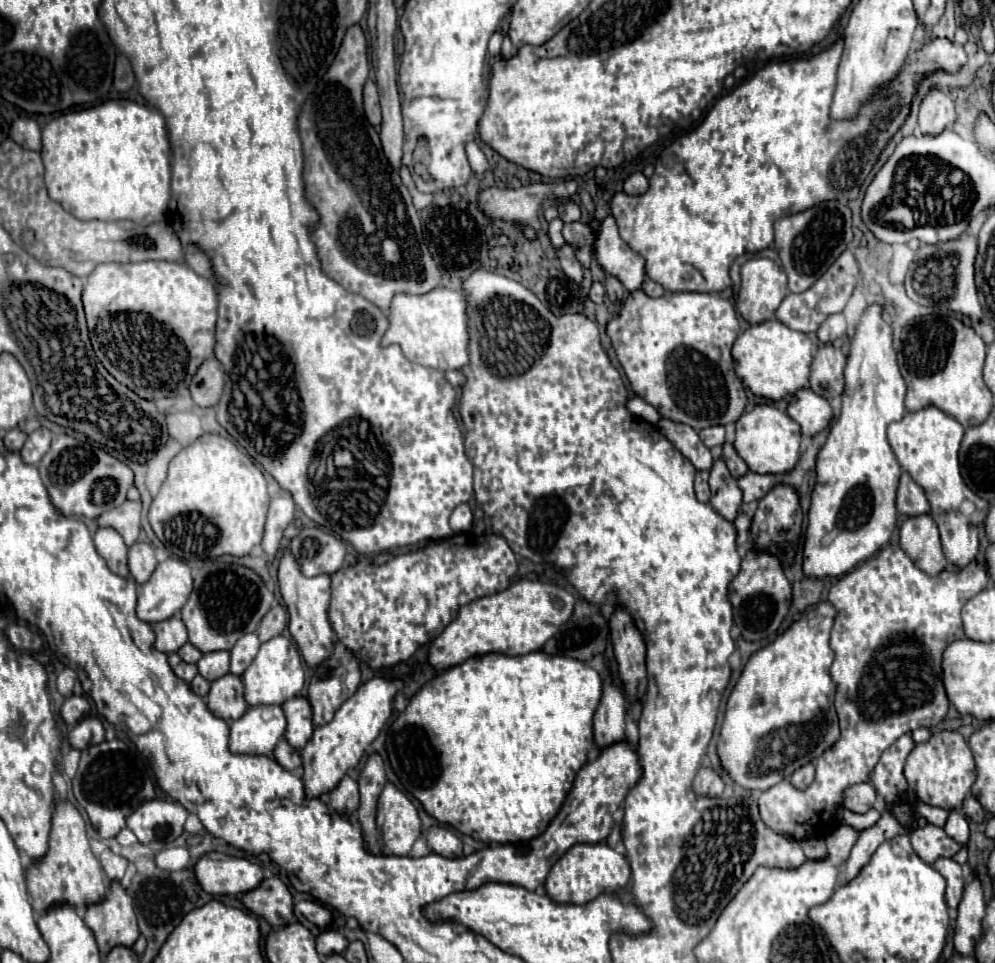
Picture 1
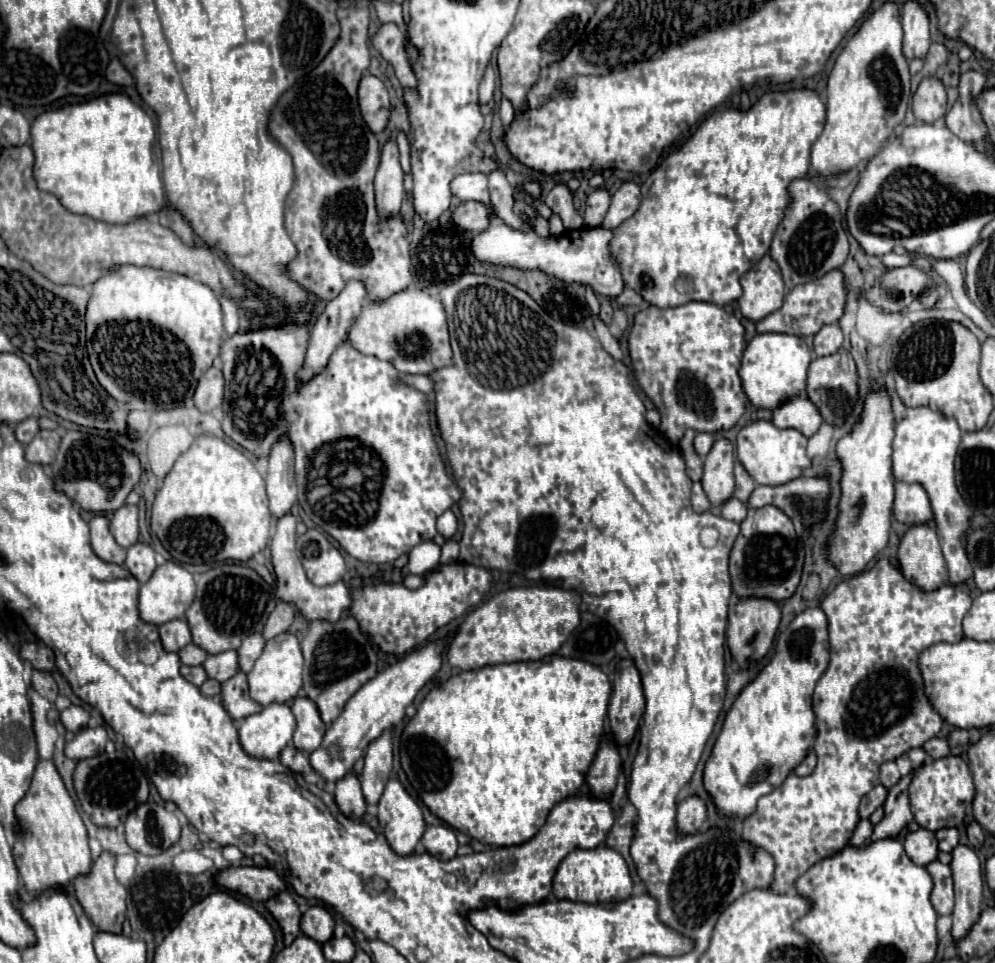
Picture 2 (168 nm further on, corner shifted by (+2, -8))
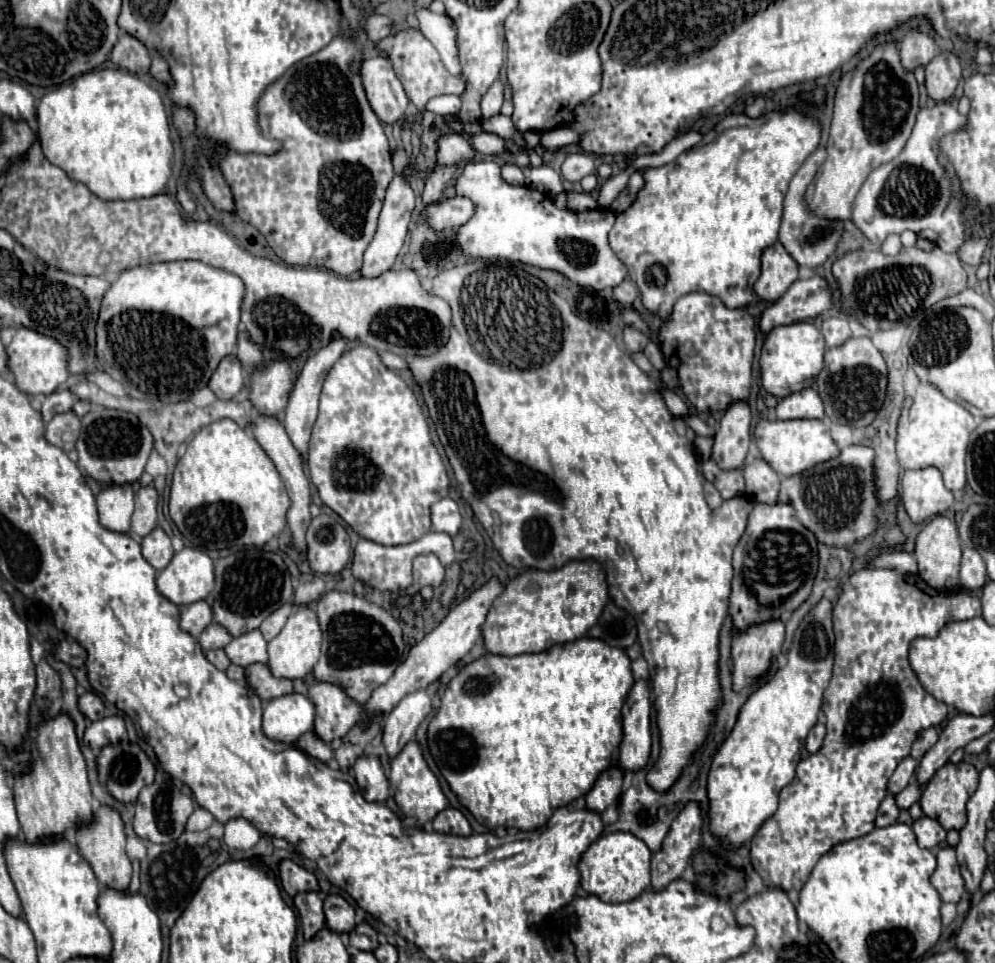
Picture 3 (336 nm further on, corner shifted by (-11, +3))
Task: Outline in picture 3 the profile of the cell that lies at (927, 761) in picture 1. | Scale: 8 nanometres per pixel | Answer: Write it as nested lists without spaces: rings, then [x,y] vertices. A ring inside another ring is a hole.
[[[961,761],[957,765],[947,763],[945,767],[941,767],[933,775],[933,779],[923,789],[923,797],[921,797],[919,803],[921,803],[921,809],[923,809],[925,817],[931,817],[931,819],[939,821],[945,831],[949,831],[949,829],[959,831],[967,821],[965,805],[967,805],[969,797],[975,793],[977,783],[979,783],[979,773],[971,763],[965,763],[965,761]]]

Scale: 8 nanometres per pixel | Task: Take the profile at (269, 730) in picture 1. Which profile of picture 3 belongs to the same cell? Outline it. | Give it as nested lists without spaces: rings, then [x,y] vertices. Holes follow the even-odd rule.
[[[289,693],[277,699],[271,699],[265,709],[263,709],[263,733],[281,743],[295,743],[303,733],[313,729],[313,719],[315,719],[315,705],[301,693]]]

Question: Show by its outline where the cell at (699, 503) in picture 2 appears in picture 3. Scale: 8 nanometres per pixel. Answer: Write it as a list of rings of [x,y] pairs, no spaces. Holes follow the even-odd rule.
[[[705,481],[705,499],[707,499],[707,505],[709,505],[711,509],[717,509],[717,507],[723,503],[719,491],[717,491],[709,481]]]

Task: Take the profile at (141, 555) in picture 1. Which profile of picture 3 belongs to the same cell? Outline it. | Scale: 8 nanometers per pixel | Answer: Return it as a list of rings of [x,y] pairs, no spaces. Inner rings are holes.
[[[157,527],[153,533],[149,533],[147,537],[143,537],[141,541],[141,547],[143,547],[143,557],[157,569],[165,569],[167,563],[171,561],[173,557],[173,547],[171,547],[171,539],[167,537],[167,533]]]

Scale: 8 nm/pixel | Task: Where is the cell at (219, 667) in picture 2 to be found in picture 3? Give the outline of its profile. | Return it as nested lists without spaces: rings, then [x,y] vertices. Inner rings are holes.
[[[249,631],[241,637],[235,637],[227,647],[225,647],[227,657],[231,663],[247,667],[253,663],[267,663],[267,641],[263,639],[261,631]]]

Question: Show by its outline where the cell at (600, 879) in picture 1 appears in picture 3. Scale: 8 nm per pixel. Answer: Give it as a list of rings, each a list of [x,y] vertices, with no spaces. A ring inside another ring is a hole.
[[[609,833],[599,837],[581,857],[581,887],[605,903],[623,903],[639,897],[651,885],[651,851],[645,841],[631,833]]]

